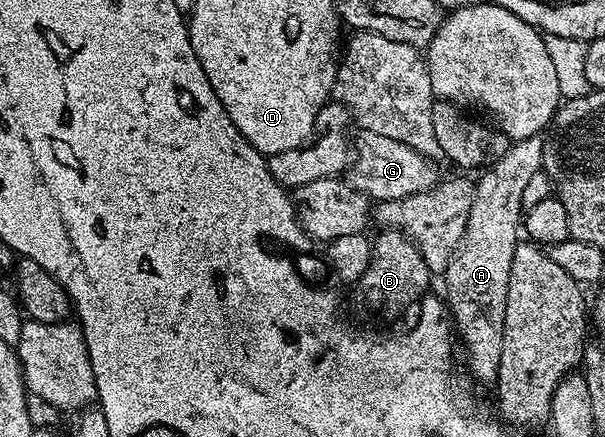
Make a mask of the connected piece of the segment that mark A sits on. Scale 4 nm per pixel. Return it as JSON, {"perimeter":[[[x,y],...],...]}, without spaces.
{"perimeter":[[[543,135],[509,143],[506,154],[479,173],[464,240],[450,266],[442,273],[442,296],[448,305],[455,335],[464,339],[468,368],[474,379],[488,385],[495,381],[498,362],[502,358],[506,290],[510,286],[510,262],[514,260],[514,250],[522,232],[526,182],[543,169],[545,143]]]}

